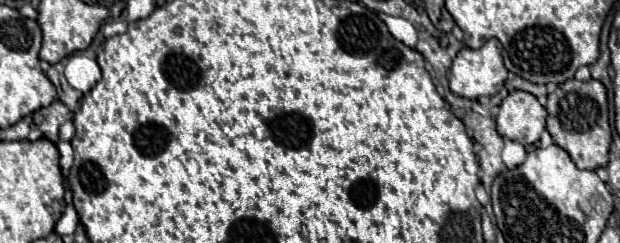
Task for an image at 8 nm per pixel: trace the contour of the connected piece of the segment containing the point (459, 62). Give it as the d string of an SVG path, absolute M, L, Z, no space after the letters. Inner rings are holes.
M489 39L479 49L463 47L453 59L449 89L465 99L493 97L507 79L507 69L501 59L501 43Z

